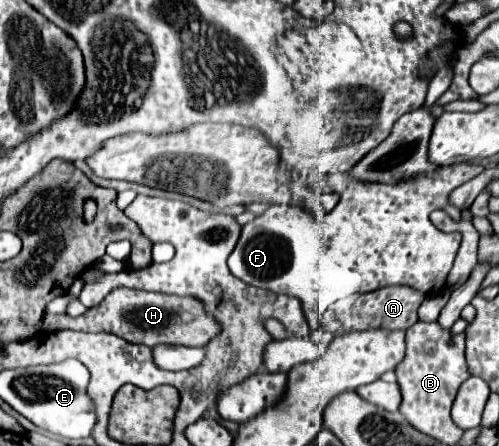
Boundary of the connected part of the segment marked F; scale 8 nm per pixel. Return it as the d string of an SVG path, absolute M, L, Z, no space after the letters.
M271 205L261 217L243 225L241 237L229 255L231 273L247 285L297 297L313 331L319 329L323 311L337 295L315 283L315 251L325 251L317 229L319 223L309 211L293 205Z

